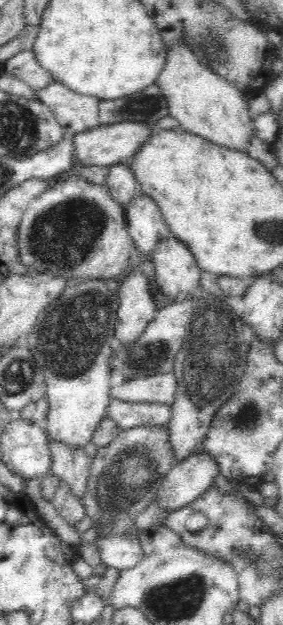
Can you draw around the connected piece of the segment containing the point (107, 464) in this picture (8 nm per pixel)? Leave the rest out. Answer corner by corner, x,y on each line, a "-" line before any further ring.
149,424
120,430
109,445
97,448
92,458
87,479
87,495
83,499
86,517
91,518
93,529
100,529
97,537
109,532
127,532
133,519
155,500
156,491
165,474
177,462
168,424

